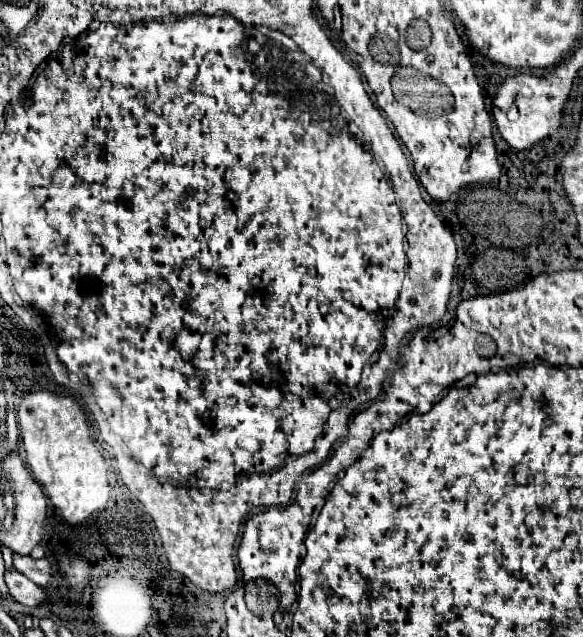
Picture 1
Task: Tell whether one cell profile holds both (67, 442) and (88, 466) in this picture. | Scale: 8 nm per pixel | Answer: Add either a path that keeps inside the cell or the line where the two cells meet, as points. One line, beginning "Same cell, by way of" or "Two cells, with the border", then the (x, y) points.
Same cell, by way of (77, 451)

